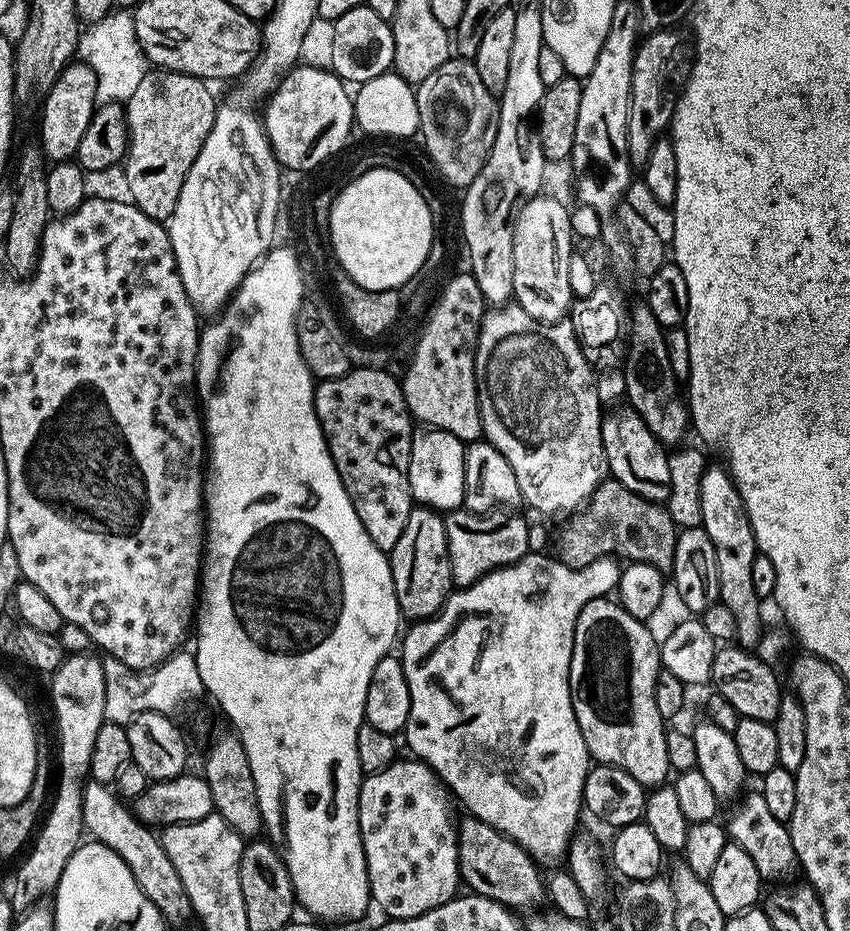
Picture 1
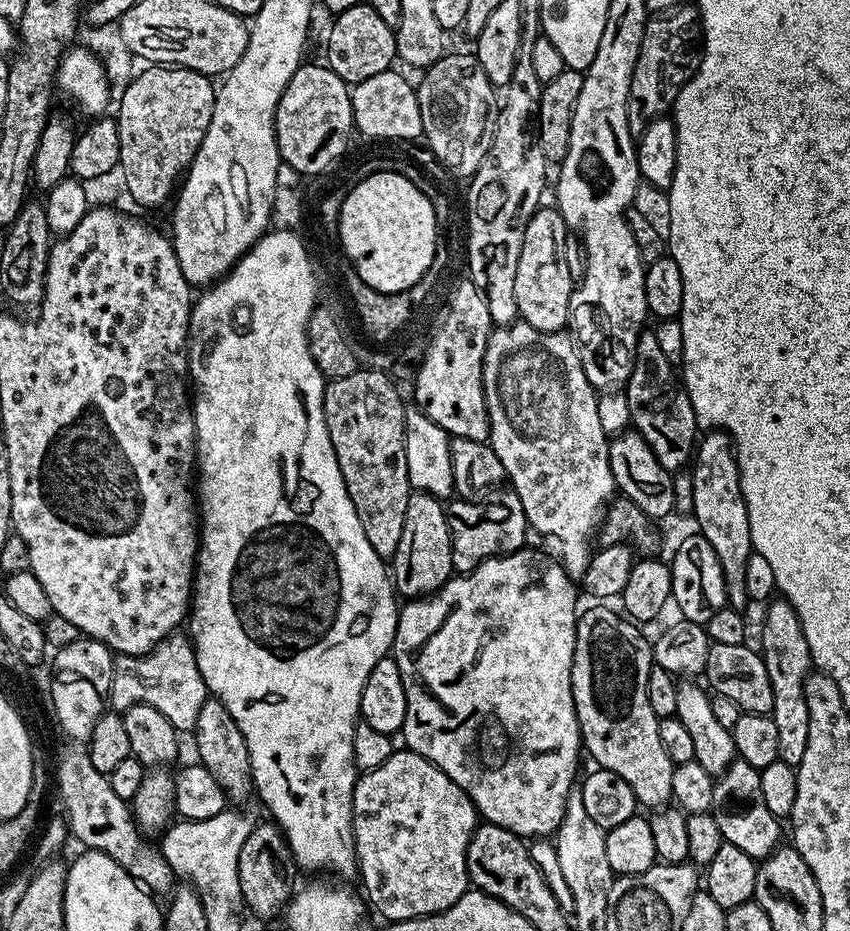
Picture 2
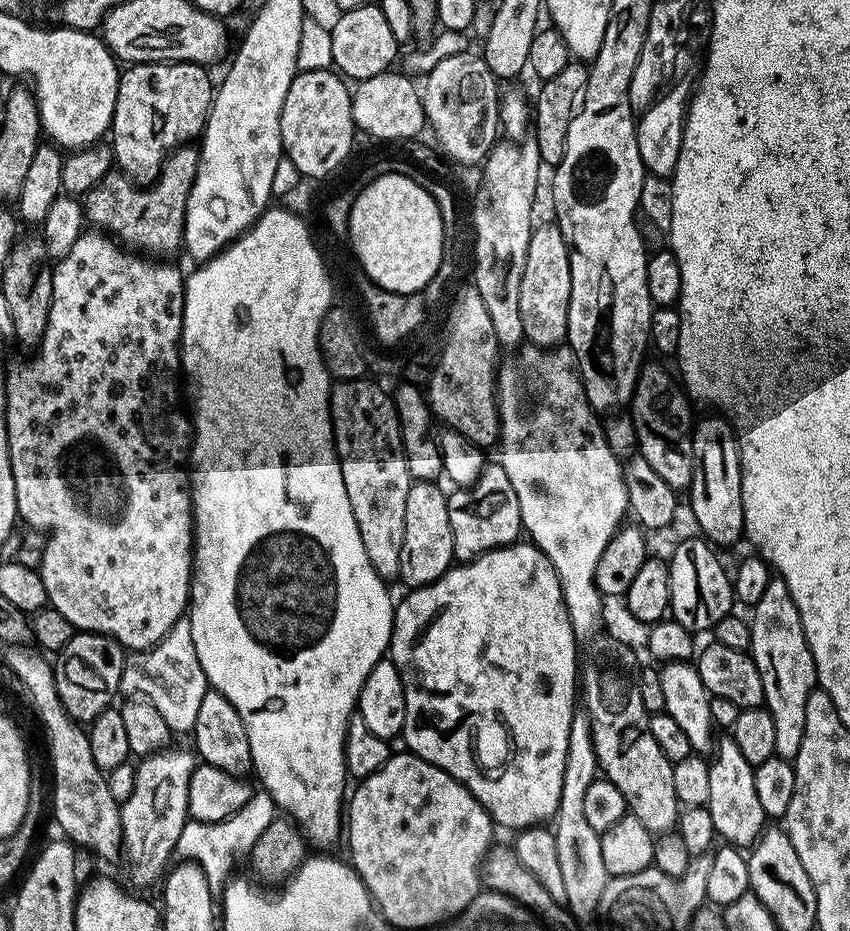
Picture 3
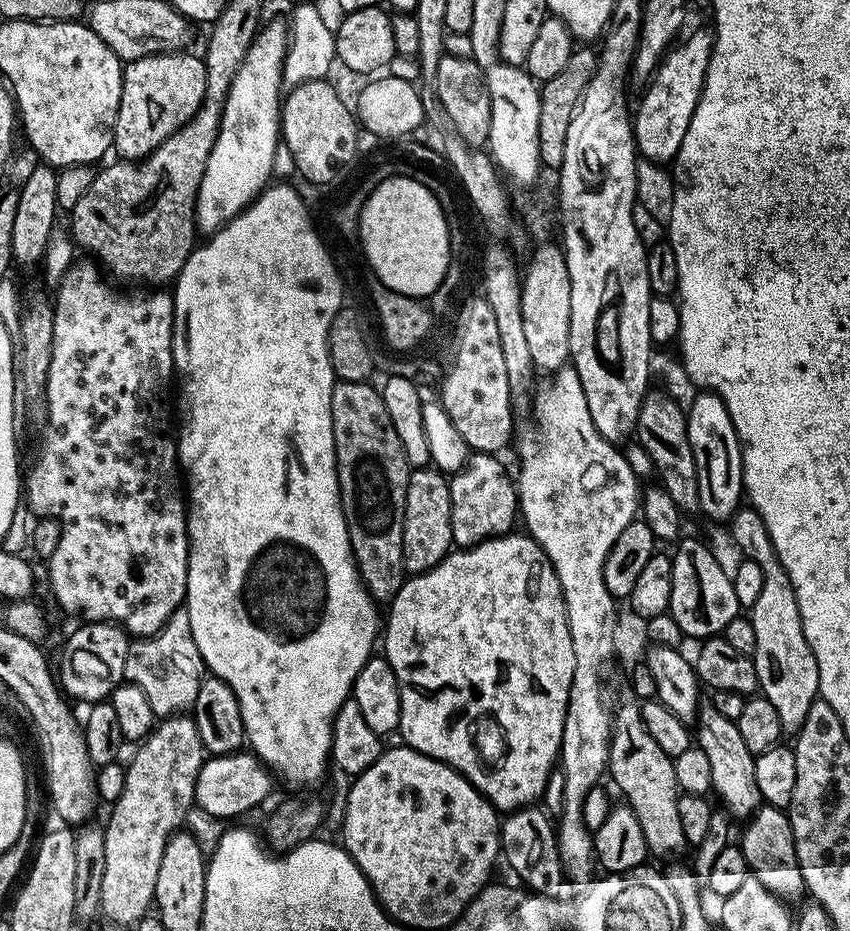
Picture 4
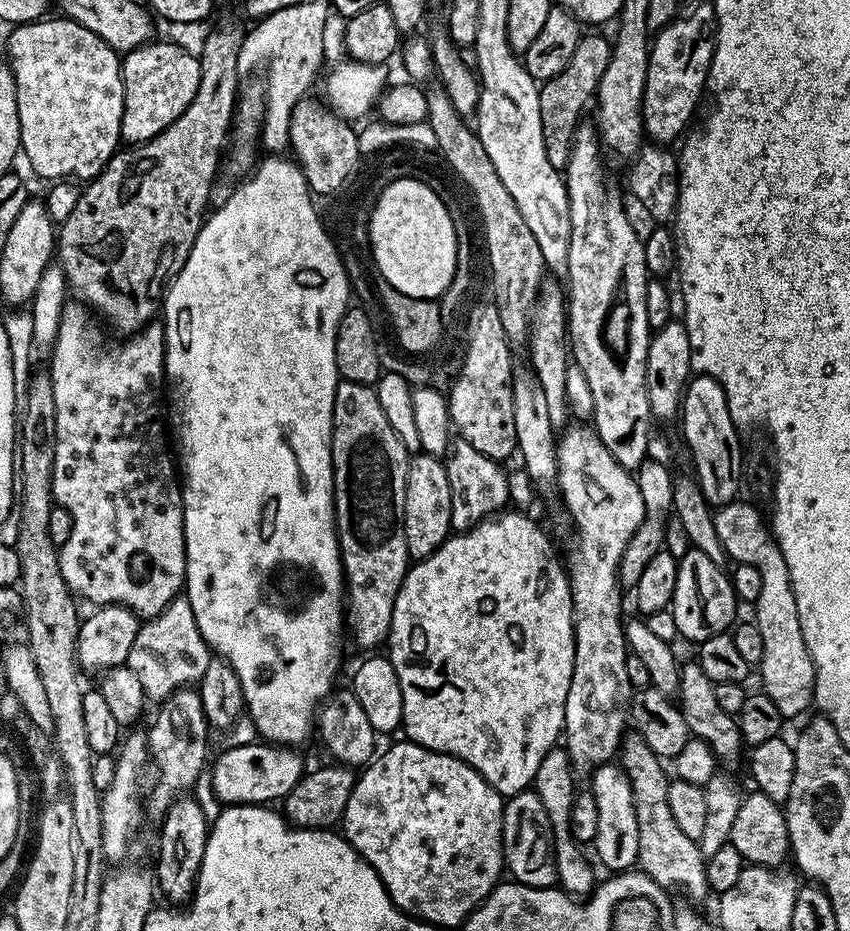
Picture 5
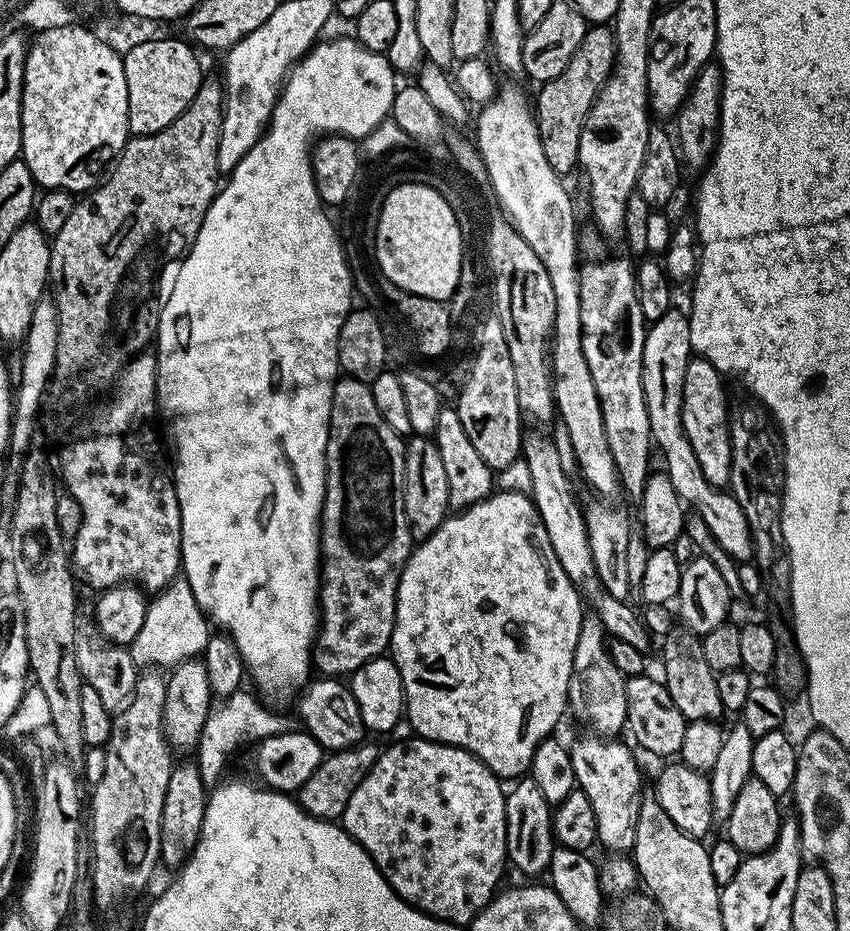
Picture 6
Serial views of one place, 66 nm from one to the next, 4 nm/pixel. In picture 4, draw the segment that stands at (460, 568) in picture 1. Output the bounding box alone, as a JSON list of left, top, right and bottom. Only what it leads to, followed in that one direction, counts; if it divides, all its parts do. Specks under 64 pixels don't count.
[450,451,518,549]

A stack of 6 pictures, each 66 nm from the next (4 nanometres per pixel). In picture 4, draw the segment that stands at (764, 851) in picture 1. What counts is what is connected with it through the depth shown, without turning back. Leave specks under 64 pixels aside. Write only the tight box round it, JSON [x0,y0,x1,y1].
[694,703,762,822]

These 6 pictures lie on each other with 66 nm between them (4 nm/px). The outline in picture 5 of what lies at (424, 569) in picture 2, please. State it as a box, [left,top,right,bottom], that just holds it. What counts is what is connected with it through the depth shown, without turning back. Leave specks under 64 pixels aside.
[404,452,453,561]

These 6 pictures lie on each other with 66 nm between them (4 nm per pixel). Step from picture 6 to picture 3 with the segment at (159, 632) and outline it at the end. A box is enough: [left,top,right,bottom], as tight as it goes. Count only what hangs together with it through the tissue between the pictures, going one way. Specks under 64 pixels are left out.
[119,618,210,733]

